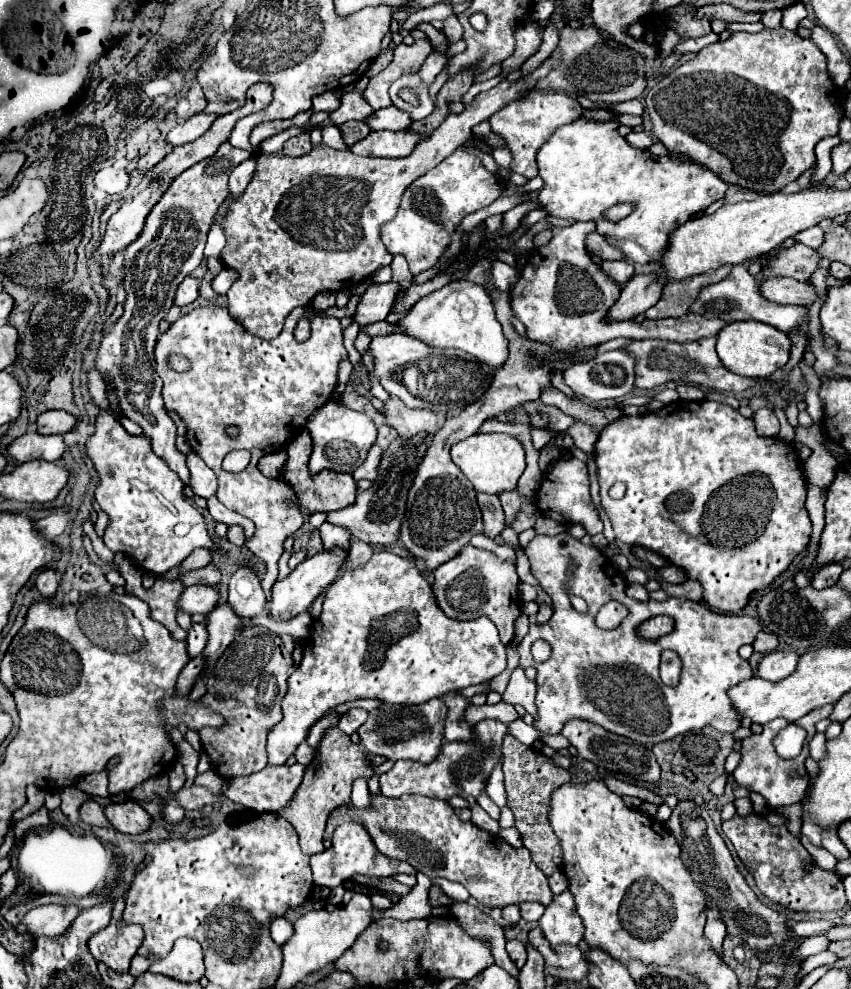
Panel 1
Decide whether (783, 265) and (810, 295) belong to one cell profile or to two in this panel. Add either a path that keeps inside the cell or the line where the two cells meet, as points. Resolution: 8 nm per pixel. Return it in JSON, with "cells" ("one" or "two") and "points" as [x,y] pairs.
{"cells":"two","points":[[759,283],[775,277],[794,278],[794,280],[799,280],[802,282],[809,281]]}

